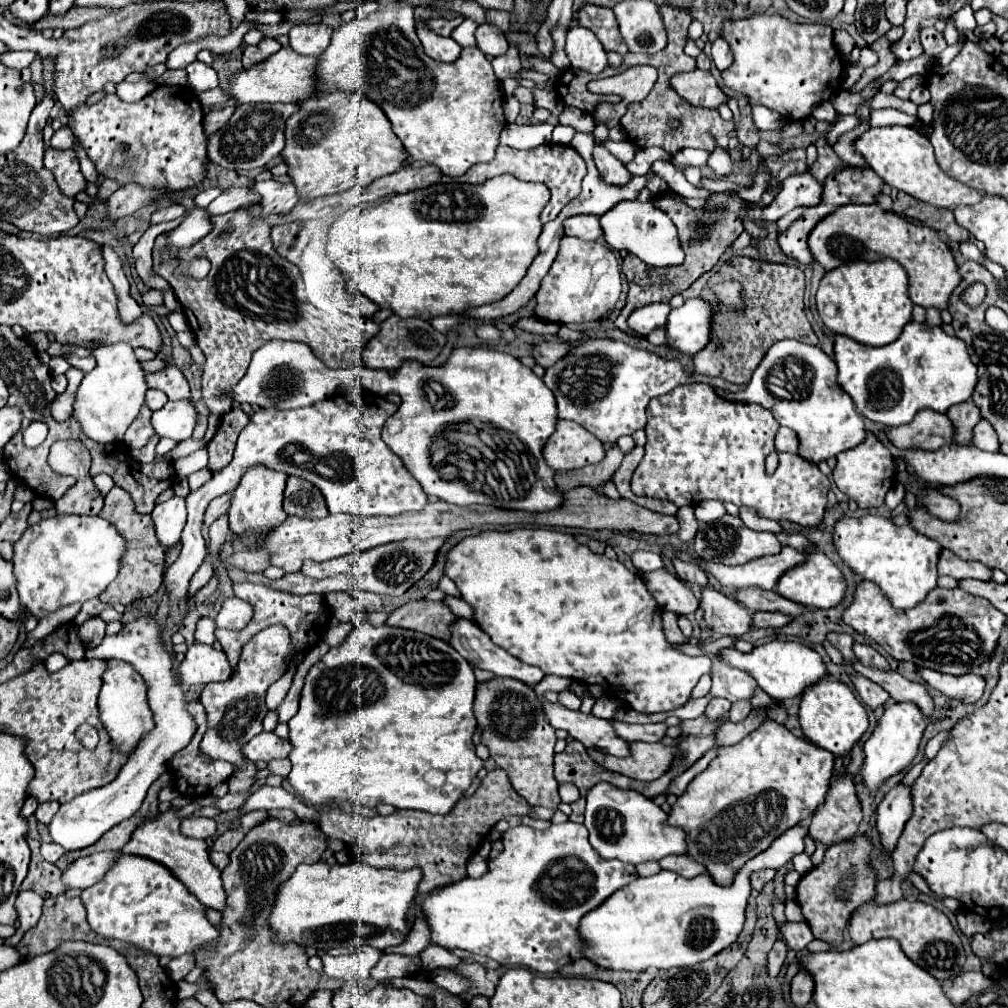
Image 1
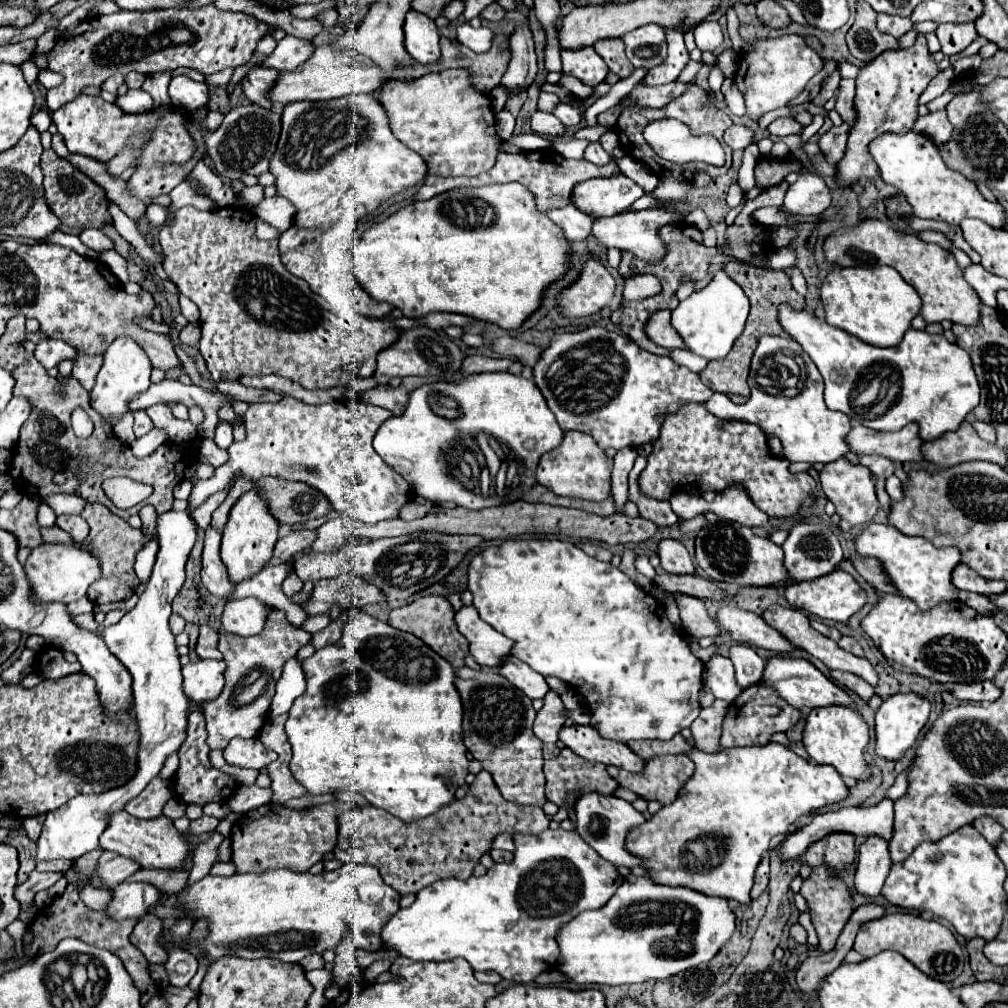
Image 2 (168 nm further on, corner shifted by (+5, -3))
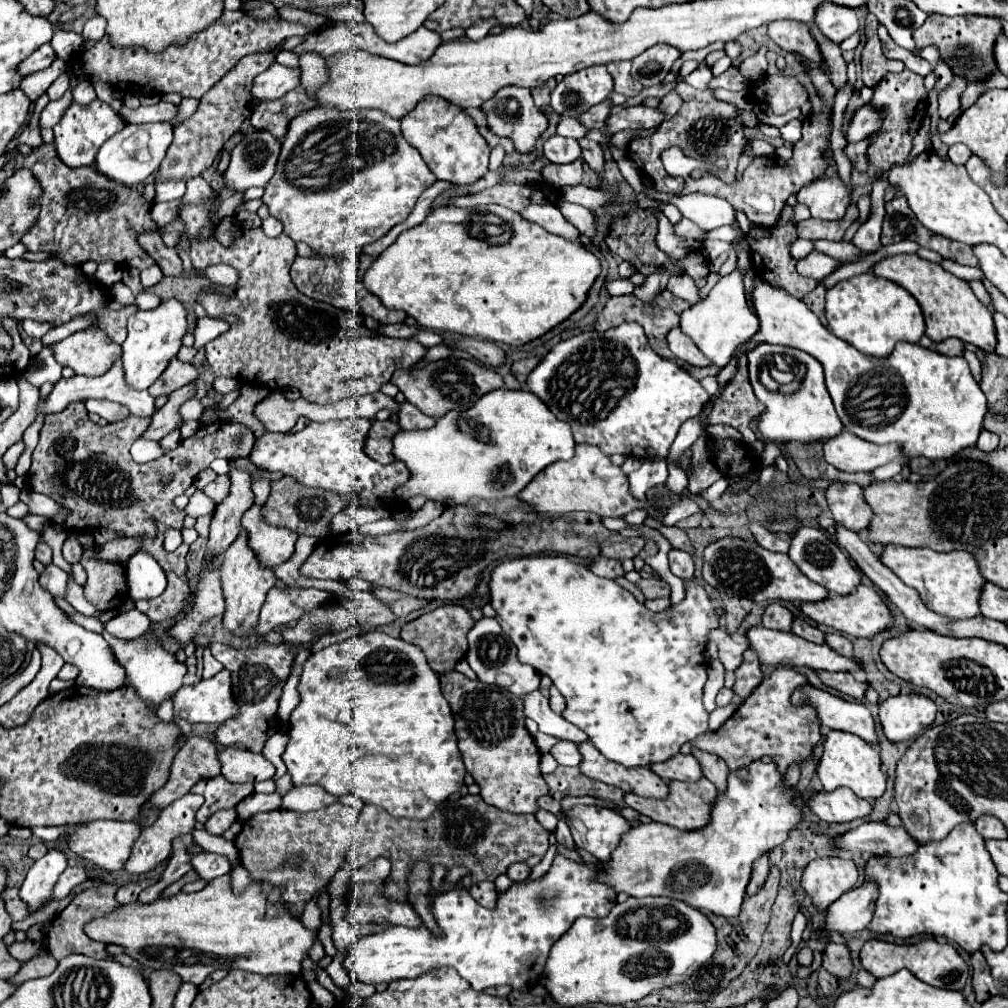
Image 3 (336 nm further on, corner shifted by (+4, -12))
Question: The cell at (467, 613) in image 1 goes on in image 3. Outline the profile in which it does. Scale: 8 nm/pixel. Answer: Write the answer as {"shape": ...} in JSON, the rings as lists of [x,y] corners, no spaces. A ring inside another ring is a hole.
{"shape":[[[483,617],[481,621],[477,621],[473,625],[473,629],[471,629],[471,633],[467,637],[469,637],[469,651],[467,651],[465,659],[469,661],[471,669],[477,673],[479,681],[493,683],[493,685],[497,685],[501,689],[507,689],[509,693],[515,693],[517,697],[523,697],[523,695],[527,695],[527,693],[531,693],[531,691],[535,691],[539,687],[541,675],[531,665],[519,663],[517,649],[511,643],[509,635],[501,629],[497,619]]]}

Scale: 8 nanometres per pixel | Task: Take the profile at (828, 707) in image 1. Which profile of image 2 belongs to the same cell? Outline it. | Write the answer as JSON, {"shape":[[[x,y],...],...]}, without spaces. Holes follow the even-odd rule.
{"shape":[[[852,706],[812,708],[802,732],[806,752],[816,764],[830,764],[842,776],[848,776],[852,780],[864,780],[870,776],[870,768],[864,760],[864,748],[868,746],[868,738],[868,724],[864,722],[862,714]]]}

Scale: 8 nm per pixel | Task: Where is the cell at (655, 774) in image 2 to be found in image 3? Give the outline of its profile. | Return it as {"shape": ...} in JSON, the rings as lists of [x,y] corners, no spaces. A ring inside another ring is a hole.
{"shape":[[[705,777],[697,783],[683,783],[683,781],[671,781],[671,795],[667,799],[645,799],[633,793],[625,795],[625,805],[635,809],[641,815],[647,815],[653,821],[665,823],[665,825],[673,825],[679,831],[697,831],[703,829],[705,825],[709,825],[711,821],[711,807],[717,799],[717,789],[711,781],[707,781]]]}

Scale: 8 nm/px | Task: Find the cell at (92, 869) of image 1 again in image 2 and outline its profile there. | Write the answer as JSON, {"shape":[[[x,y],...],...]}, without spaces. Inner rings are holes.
{"shape":[[[102,852],[96,866],[96,878],[100,880],[102,890],[112,890],[128,876],[132,876],[136,870],[140,868],[132,860],[126,860],[124,856],[118,856],[114,852]]]}

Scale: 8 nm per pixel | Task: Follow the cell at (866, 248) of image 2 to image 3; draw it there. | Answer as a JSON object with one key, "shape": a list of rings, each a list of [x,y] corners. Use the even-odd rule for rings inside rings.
{"shape":[[[895,255],[887,257],[885,261],[877,263],[873,273],[877,277],[885,277],[907,289],[921,305],[923,315],[925,315],[925,335],[933,343],[941,343],[949,337],[957,337],[965,343],[971,343],[985,353],[993,353],[997,345],[997,335],[995,335],[995,323],[993,323],[993,311],[983,305],[967,281],[951,275],[945,271],[941,265],[919,259],[917,255]]]}

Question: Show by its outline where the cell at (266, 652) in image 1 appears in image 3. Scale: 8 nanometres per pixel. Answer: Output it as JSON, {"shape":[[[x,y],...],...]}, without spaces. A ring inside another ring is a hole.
{"shape":[[[259,641],[255,649],[231,649],[221,643],[209,645],[213,657],[225,665],[225,669],[231,673],[231,679],[235,679],[233,693],[235,701],[239,703],[239,717],[231,719],[221,725],[217,731],[217,743],[223,747],[231,745],[243,745],[253,753],[261,753],[265,741],[279,729],[279,723],[275,723],[275,713],[279,707],[279,697],[283,691],[283,685],[287,683],[293,659],[299,651],[299,647],[293,647],[291,643],[285,645],[267,645]]]}

